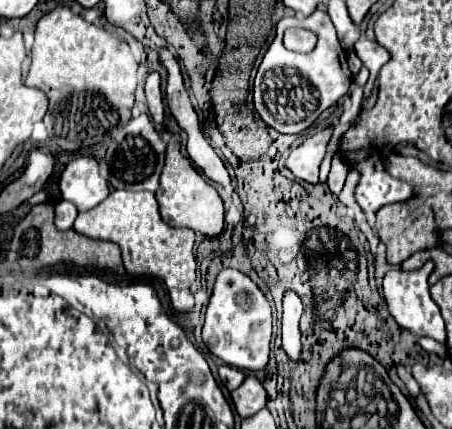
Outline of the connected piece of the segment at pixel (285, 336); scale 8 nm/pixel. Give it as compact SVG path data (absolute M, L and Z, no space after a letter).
M288 291L282 301L282 347L290 363L298 363L302 353L300 317L302 317L302 301L296 293Z

